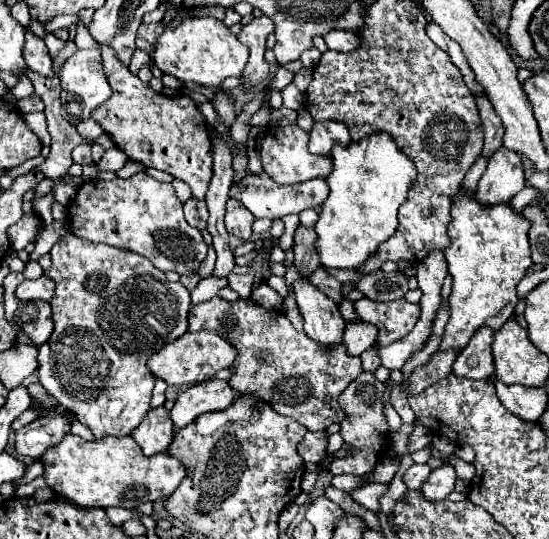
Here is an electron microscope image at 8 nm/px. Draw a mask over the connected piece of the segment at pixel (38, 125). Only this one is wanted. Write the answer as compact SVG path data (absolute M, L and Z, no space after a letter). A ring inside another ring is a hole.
M44 112L22 114L25 124L40 139L43 146L50 146L51 136L47 130L47 122Z

